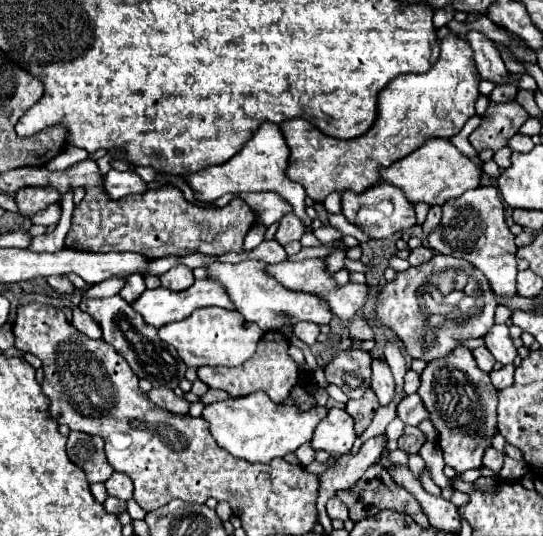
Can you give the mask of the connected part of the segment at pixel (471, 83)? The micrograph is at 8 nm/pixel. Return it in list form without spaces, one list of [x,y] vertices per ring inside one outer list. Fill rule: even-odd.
[[[450,34],[440,44],[438,62],[426,74],[402,74],[380,92],[378,118],[364,136],[336,140],[306,120],[282,122],[280,132],[290,148],[286,176],[302,184],[314,202],[324,202],[332,192],[354,190],[362,194],[370,186],[382,184],[380,168],[388,168],[396,160],[412,154],[430,138],[456,136],[468,118],[474,116],[474,104],[480,96],[478,82],[480,76],[470,44]]]

